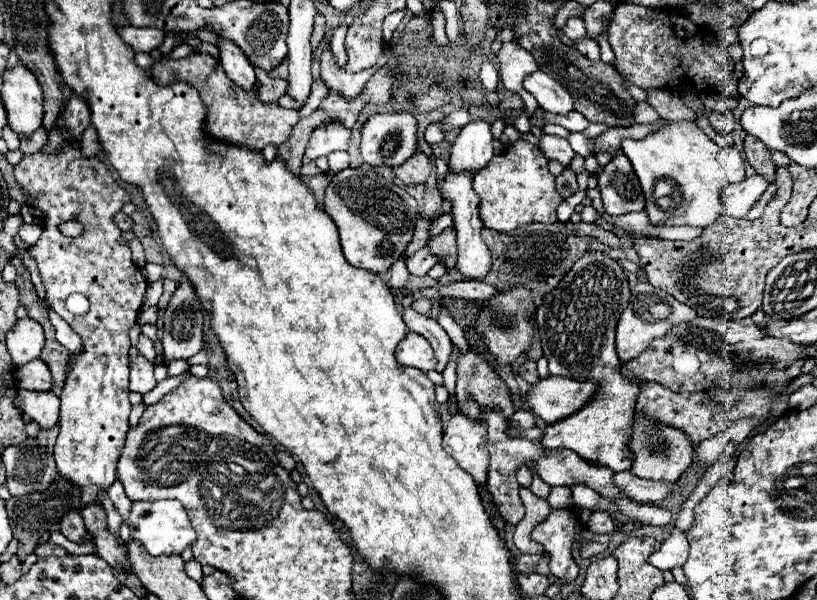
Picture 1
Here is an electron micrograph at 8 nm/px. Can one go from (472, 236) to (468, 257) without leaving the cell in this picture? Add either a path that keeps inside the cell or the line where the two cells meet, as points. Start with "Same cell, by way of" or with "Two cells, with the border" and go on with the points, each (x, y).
Same cell, by way of (470, 247)

